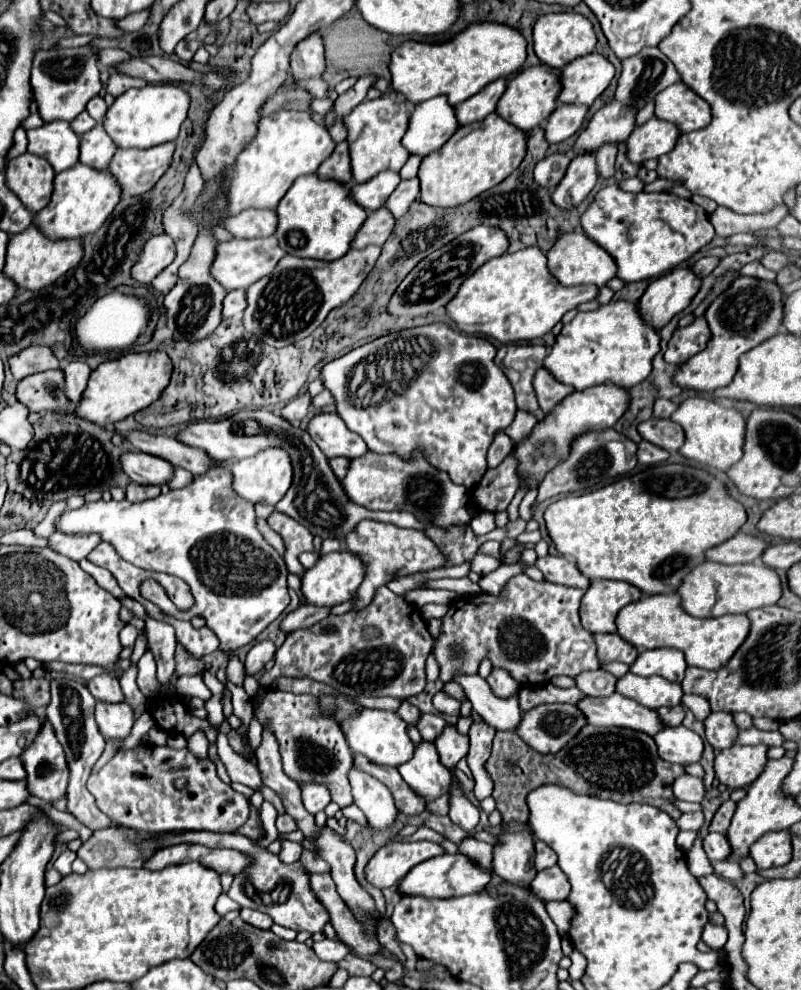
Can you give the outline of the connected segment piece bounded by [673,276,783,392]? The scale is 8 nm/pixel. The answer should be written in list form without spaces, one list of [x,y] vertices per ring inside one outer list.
[[[739,276],[723,294],[719,294],[705,312],[705,318],[711,326],[711,340],[705,350],[695,354],[691,360],[683,362],[675,376],[673,384],[697,392],[713,392],[721,386],[727,386],[737,370],[737,360],[743,352],[775,336],[781,328],[783,316],[783,298],[781,288],[775,282],[765,282],[749,276]]]

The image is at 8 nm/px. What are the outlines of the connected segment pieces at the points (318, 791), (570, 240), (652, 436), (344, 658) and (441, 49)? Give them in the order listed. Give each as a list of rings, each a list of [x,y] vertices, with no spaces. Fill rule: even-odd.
[[[303,782],[301,784],[301,798],[303,798],[307,812],[311,812],[311,814],[317,814],[319,810],[323,810],[331,802],[329,790],[317,782]]]
[[[573,230],[567,234],[561,234],[557,238],[557,242],[553,244],[553,248],[547,252],[547,264],[549,270],[553,272],[553,276],[565,284],[565,286],[579,286],[579,284],[597,284],[597,286],[605,286],[615,274],[617,274],[617,266],[613,262],[613,258],[609,256],[609,252],[601,250],[597,242],[593,242],[583,230]]]
[[[649,418],[637,426],[643,440],[665,448],[667,452],[677,452],[685,440],[683,428],[675,424],[673,420],[661,420],[661,418]]]
[[[381,586],[367,608],[361,608],[357,612],[355,610],[345,612],[341,616],[331,614],[309,628],[299,628],[295,632],[289,632],[283,646],[277,648],[275,652],[275,666],[259,676],[259,684],[271,686],[271,682],[279,676],[311,678],[347,696],[393,696],[405,700],[409,696],[419,694],[425,688],[425,660],[429,656],[431,644],[433,638],[427,630],[425,618],[421,616],[421,608],[405,602],[401,596],[393,594],[387,586]],[[365,628],[377,628],[379,636],[367,638]]]
[[[473,24],[443,44],[407,40],[391,54],[391,88],[403,94],[411,104],[421,104],[429,98],[445,94],[447,102],[455,106],[483,90],[493,80],[517,74],[527,58],[525,46],[525,38],[503,24]]]

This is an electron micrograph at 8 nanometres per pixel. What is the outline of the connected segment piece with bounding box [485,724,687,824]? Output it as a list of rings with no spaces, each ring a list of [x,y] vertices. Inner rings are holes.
[[[591,724],[585,726],[567,744],[565,750],[553,756],[543,756],[535,752],[513,732],[497,732],[493,752],[485,768],[495,782],[493,798],[497,802],[497,810],[503,816],[503,822],[519,824],[527,824],[529,820],[527,794],[545,784],[559,784],[573,790],[575,794],[589,794],[621,804],[641,800],[645,804],[661,808],[673,820],[679,820],[681,810],[675,806],[673,782],[679,776],[687,774],[683,766],[665,764],[665,760],[657,756],[657,746],[651,736],[627,728],[601,728]],[[639,778],[647,778],[647,782],[641,782],[639,786]]]

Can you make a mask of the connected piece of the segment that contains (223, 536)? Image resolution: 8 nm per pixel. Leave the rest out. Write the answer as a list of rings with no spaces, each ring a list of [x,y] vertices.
[[[215,468],[197,476],[193,484],[153,500],[137,504],[127,500],[85,502],[83,508],[65,512],[57,522],[57,530],[65,534],[101,532],[101,538],[111,542],[123,560],[143,570],[167,572],[185,580],[195,598],[195,604],[187,612],[181,612],[155,580],[147,580],[141,586],[141,592],[153,604],[163,608],[165,614],[179,620],[191,620],[193,616],[205,618],[207,626],[221,640],[219,648],[229,655],[227,681],[242,686],[244,664],[231,653],[235,648],[249,644],[287,608],[289,572],[285,560],[257,530],[255,506],[241,500],[231,490],[231,480],[229,468]]]

